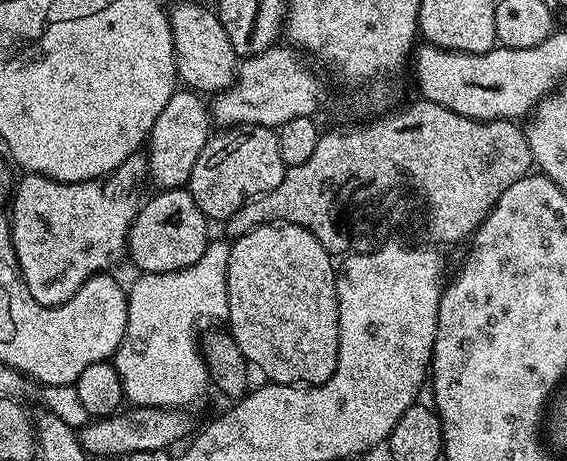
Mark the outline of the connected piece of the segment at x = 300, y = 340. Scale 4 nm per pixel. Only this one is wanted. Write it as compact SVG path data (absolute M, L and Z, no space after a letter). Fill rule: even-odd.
M262 224L253 228L248 234L237 237L230 244L230 256L227 258L227 310L228 331L234 337L236 346L244 354L244 358L266 375L267 381L275 384L293 384L295 386L320 386L332 374L338 365L338 342L340 329L338 326L338 282L336 279L336 264L333 264L331 253L318 241L311 232L301 228L299 224Z

